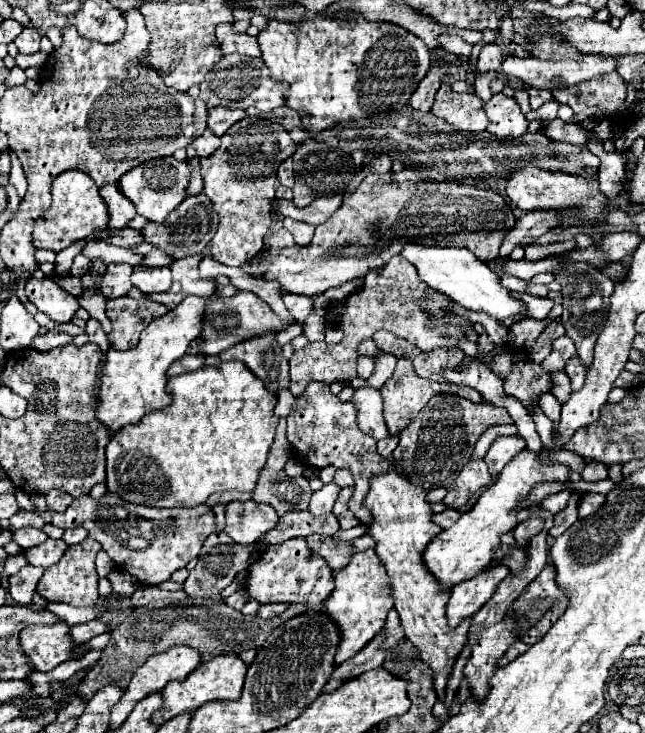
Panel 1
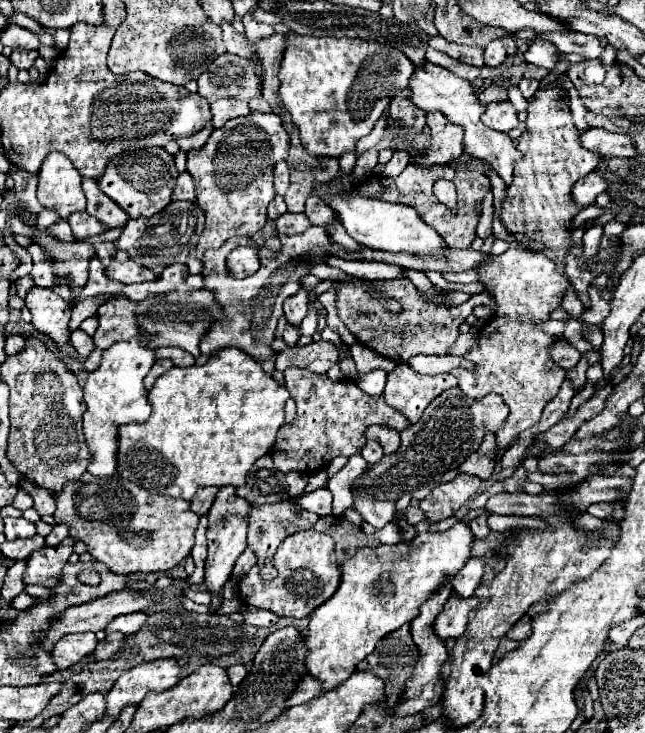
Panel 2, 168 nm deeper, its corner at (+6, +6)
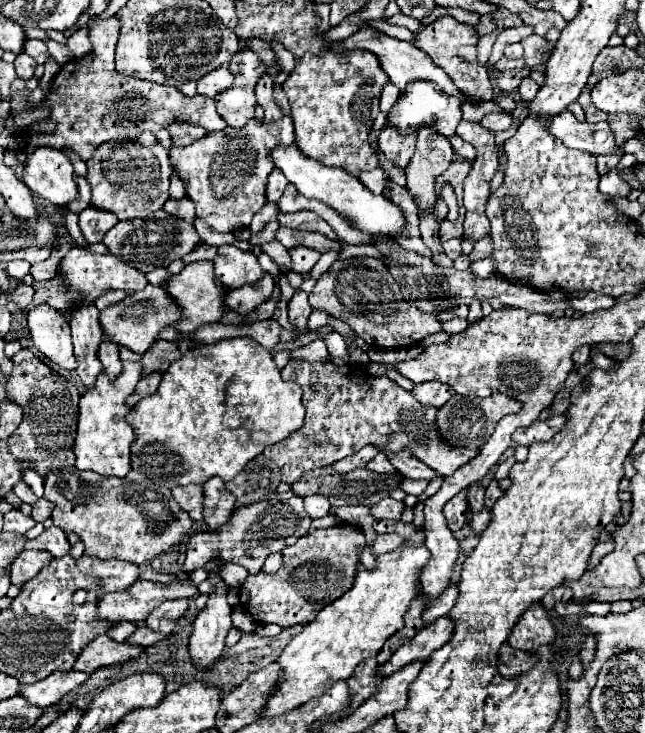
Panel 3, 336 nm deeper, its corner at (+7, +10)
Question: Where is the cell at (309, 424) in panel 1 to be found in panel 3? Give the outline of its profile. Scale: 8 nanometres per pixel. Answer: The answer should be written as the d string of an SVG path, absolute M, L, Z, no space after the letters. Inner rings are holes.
M290 360L282 368L282 380L292 380L300 384L302 388L302 404L306 408L304 424L300 430L296 430L288 440L272 444L264 450L264 456L274 460L276 466L282 470L282 482L294 482L298 480L304 472L316 470L322 466L330 466L334 460L346 458L350 454L356 454L364 444L376 444L380 450L400 450L402 446L408 446L418 460L422 460L426 466L434 468L438 474L448 476L454 474L460 466L470 462L472 458L478 456L478 450L468 450L468 448L450 448L442 444L440 436L436 436L436 408L424 406L412 398L410 392L400 388L396 382L392 382L386 376L372 376L366 370L360 370L360 366L344 364L336 366L332 362L304 362L304 360Z

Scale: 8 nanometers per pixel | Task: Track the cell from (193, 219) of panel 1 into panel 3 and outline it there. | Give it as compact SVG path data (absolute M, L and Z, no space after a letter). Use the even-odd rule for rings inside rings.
M166 210L154 212L148 220L120 220L114 228L110 228L104 236L104 244L114 256L120 256L126 264L134 268L144 268L146 272L168 266L174 260L184 258L188 252L192 252L198 244L200 236L192 222L186 222L182 218L170 216Z

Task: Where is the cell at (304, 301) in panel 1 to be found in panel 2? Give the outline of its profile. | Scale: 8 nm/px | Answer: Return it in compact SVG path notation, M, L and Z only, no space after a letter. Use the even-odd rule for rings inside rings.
M299 290L297 294L289 296L283 304L285 308L285 316L287 316L287 322L293 324L293 326L299 326L301 320L305 318L307 314L307 290Z

